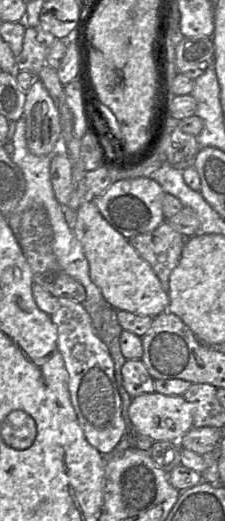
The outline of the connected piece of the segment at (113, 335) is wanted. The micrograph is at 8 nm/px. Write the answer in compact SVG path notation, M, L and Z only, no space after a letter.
M106 300L99 303L84 301L81 304L90 315L95 333L108 348L114 361L114 370L120 371L120 367L127 359L123 356L120 349L119 338L123 328L117 320L117 310Z

